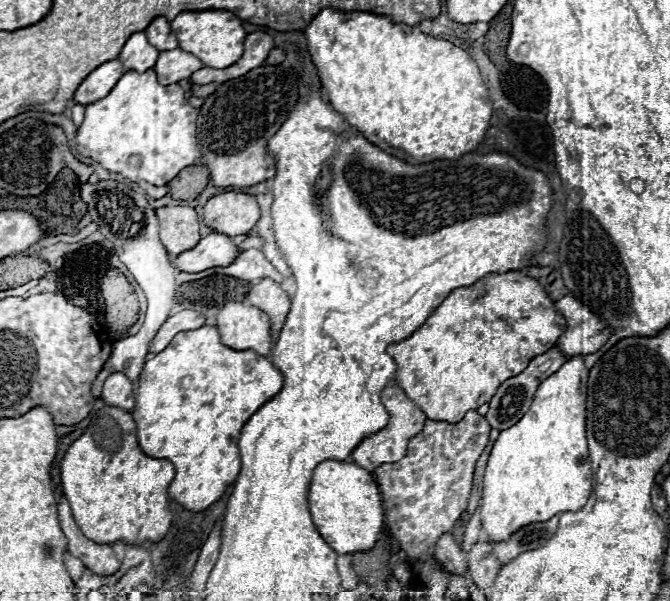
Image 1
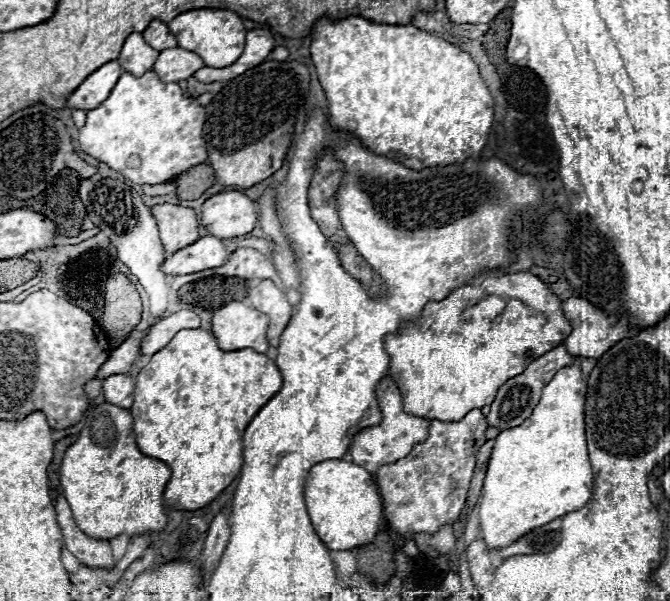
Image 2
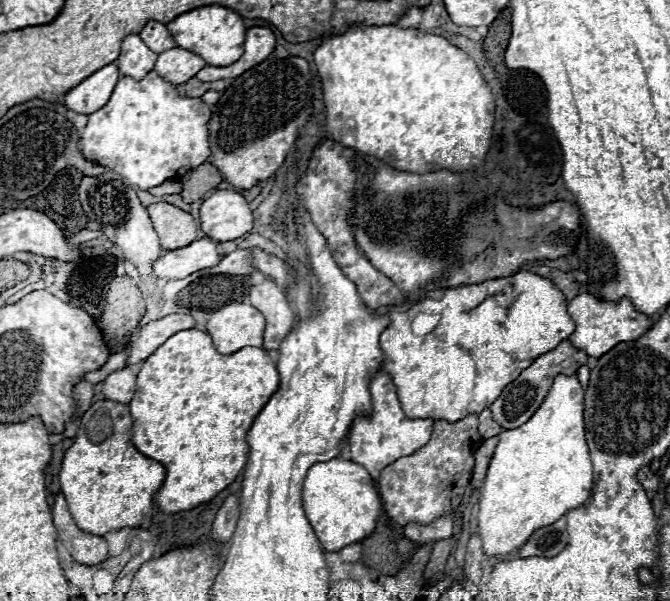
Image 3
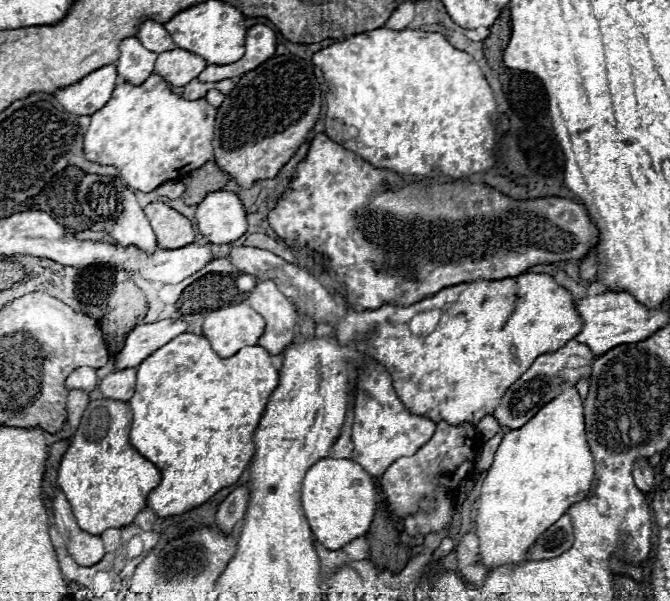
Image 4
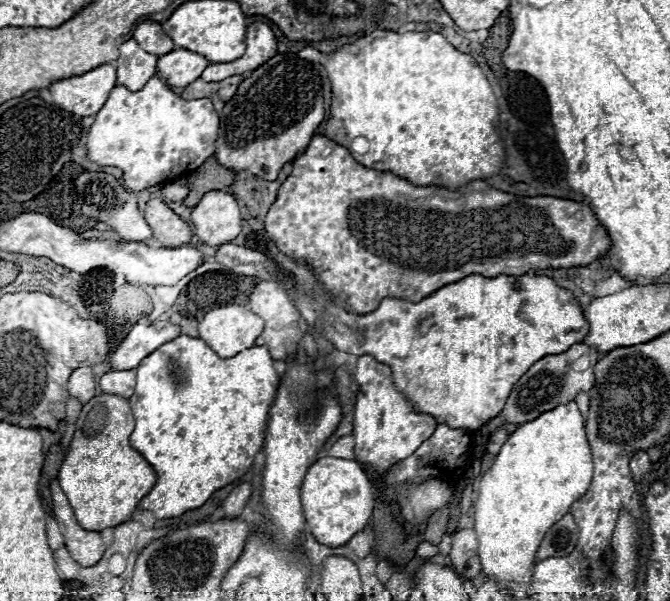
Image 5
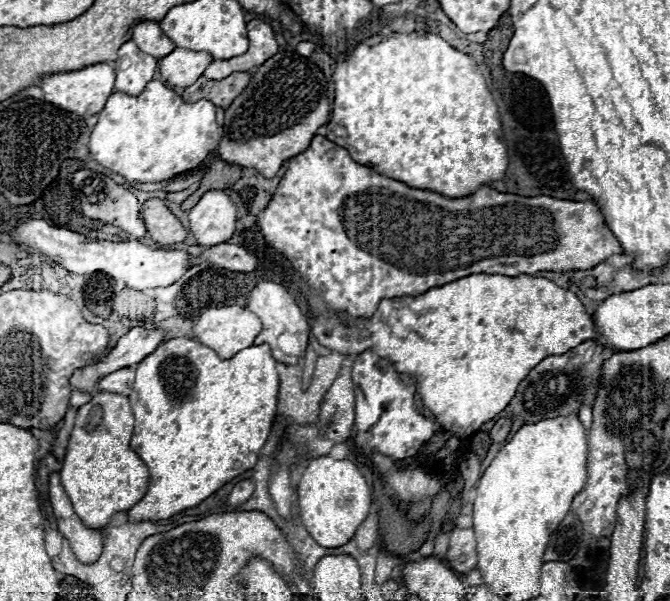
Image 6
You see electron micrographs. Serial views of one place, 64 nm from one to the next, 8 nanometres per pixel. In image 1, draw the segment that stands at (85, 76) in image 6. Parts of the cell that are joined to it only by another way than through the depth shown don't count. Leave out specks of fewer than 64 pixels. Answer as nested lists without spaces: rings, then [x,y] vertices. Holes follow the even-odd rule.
[[[110,60],[110,62],[100,64],[78,86],[74,94],[74,104],[88,106],[88,104],[94,104],[96,100],[102,100],[102,96],[106,96],[110,88],[114,88],[114,84],[120,80],[122,74],[124,74],[124,66],[120,60]]]

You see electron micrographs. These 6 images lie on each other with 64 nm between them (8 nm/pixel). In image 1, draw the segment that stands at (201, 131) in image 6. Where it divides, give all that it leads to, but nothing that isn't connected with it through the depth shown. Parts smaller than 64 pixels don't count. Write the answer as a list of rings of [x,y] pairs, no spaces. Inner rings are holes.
[[[146,70],[144,74],[126,72],[106,98],[86,106],[84,122],[76,134],[76,146],[82,156],[96,160],[110,172],[122,174],[132,182],[144,180],[154,186],[164,186],[174,176],[178,176],[182,168],[200,162],[202,154],[200,154],[196,132],[198,132],[198,108],[194,108],[188,102],[188,98],[184,98],[184,90],[178,84],[162,86],[156,80],[154,70]]]

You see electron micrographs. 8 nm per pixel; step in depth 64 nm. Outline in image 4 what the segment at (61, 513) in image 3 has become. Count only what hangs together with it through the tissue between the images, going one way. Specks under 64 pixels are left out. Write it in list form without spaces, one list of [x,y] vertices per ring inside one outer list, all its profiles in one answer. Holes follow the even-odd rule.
[[[56,490],[52,510],[54,510],[54,522],[58,526],[58,532],[64,540],[64,544],[66,544],[68,554],[82,566],[98,564],[98,560],[102,560],[106,554],[100,536],[88,534],[78,528],[72,508],[60,490]]]

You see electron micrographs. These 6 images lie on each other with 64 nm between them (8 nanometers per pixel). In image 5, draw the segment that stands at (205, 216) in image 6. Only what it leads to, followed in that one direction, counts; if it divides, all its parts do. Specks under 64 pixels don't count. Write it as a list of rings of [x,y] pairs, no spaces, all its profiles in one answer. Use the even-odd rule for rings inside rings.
[[[212,190],[192,210],[194,232],[202,244],[218,246],[234,240],[240,234],[240,208],[230,192]]]

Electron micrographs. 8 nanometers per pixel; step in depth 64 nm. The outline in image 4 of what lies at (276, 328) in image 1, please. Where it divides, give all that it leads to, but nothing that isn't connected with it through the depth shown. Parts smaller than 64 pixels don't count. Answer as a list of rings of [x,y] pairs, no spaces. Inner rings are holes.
[[[272,280],[258,282],[250,292],[248,304],[266,320],[266,330],[258,340],[270,354],[282,354],[296,340],[298,312],[296,306],[276,288]]]

